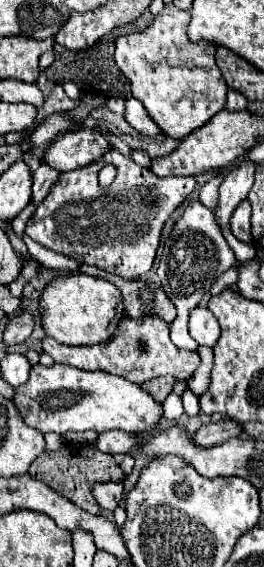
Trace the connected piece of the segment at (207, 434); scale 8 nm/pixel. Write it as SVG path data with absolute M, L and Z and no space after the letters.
M212 422L212 424L206 424L206 426L200 426L192 438L198 446L204 446L204 448L210 448L210 446L216 446L224 440L230 440L234 436L238 436L242 430L240 426L236 426L234 422Z

